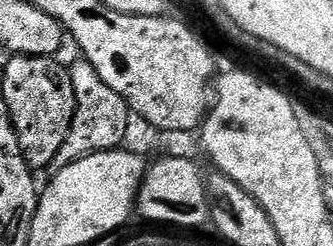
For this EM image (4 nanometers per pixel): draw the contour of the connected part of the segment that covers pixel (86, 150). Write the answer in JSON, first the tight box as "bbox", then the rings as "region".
{"bbox":[49,58,131,173],"region":[[[82,58],[76,59],[76,61],[68,69],[75,91],[75,116],[72,117],[67,139],[64,140],[62,148],[49,167],[52,173],[61,171],[84,155],[122,147],[126,143],[124,140],[129,130],[129,118],[131,119],[129,105],[117,92],[112,91],[103,83],[90,62]]]}

